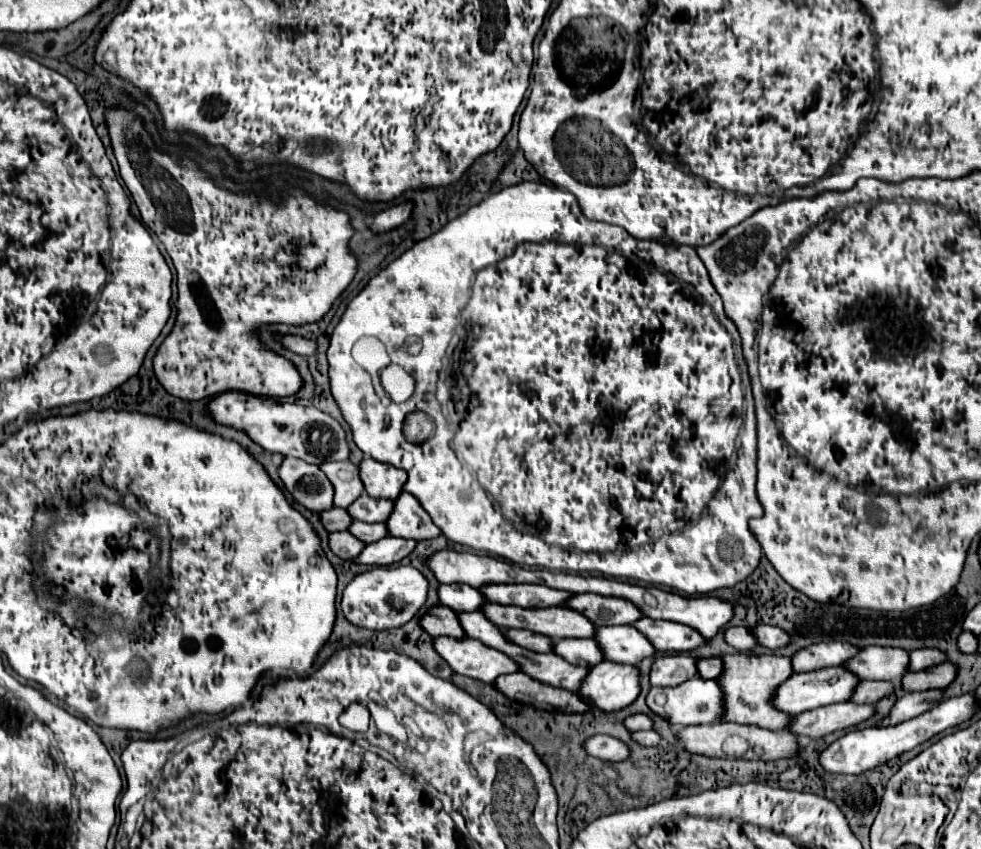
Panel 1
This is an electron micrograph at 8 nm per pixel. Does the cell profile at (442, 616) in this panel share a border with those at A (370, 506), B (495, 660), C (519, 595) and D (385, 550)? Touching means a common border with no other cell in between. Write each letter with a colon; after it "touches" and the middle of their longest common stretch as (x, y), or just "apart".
A: apart
B: touches (450, 637)
C: apart
D: apart

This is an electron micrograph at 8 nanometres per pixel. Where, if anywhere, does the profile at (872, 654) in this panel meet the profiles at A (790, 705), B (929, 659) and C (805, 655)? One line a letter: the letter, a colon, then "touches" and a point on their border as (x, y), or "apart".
A: touches (852, 672)
B: touches (909, 661)
C: touches (853, 656)

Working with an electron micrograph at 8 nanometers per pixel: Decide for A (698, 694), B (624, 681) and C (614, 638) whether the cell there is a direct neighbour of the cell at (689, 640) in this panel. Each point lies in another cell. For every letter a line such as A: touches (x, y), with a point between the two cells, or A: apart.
A: apart
B: apart
C: touches (646, 636)

